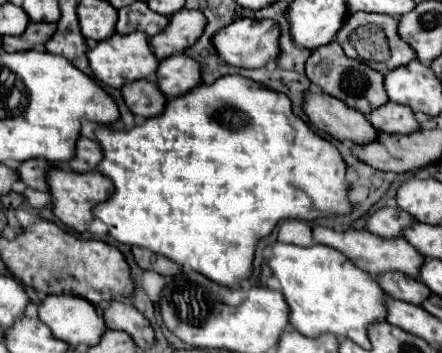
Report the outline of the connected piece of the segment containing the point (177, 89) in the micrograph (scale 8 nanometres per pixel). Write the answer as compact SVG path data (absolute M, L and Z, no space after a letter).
M184 53L172 55L160 63L156 83L168 99L180 97L200 85L200 65Z

